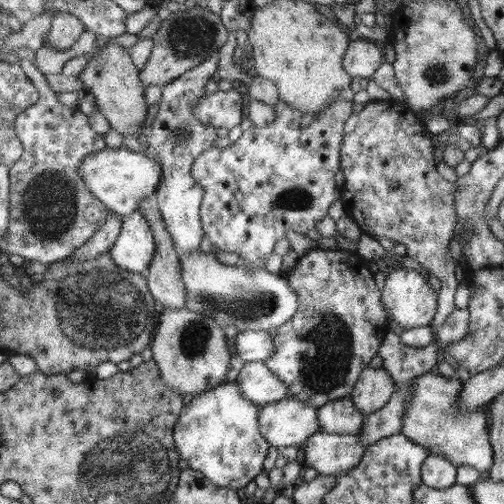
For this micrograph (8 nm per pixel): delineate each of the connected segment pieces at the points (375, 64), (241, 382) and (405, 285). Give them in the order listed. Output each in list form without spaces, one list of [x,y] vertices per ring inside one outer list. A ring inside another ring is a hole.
[[[352,36],[342,66],[353,77],[369,79],[382,64],[383,47]]]
[[[264,361],[246,363],[236,383],[242,395],[259,406],[288,398],[288,385],[280,381]]]
[[[386,269],[385,285],[381,296],[387,319],[391,317],[404,330],[429,326],[437,311],[436,290],[432,288],[428,279],[413,269]]]

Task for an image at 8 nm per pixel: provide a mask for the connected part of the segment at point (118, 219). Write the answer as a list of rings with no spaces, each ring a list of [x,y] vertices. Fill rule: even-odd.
[[[110,213],[92,238],[89,238],[84,246],[80,246],[72,252],[71,258],[74,261],[84,261],[97,258],[97,256],[110,251],[120,234],[122,222],[122,216]]]

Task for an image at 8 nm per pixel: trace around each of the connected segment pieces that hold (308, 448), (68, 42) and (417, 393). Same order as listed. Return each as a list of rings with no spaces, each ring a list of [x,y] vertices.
[[[320,431],[312,434],[300,448],[304,467],[314,467],[320,475],[342,476],[356,466],[368,445],[358,435],[328,434]]]
[[[60,12],[52,17],[50,30],[47,32],[48,47],[54,50],[68,50],[82,36],[85,28],[80,20],[66,12]]]
[[[424,374],[412,380],[412,400],[406,404],[404,423],[400,434],[412,442],[428,449],[431,454],[440,455],[454,466],[471,466],[480,472],[490,470],[494,462],[490,443],[491,424],[487,405],[460,411],[458,398],[463,382],[452,377]]]

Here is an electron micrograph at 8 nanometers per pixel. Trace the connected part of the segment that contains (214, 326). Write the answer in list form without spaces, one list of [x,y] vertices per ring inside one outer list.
[[[164,308],[160,325],[149,345],[153,361],[159,367],[160,378],[183,396],[198,396],[224,384],[232,358],[227,335],[210,316],[187,309]]]

